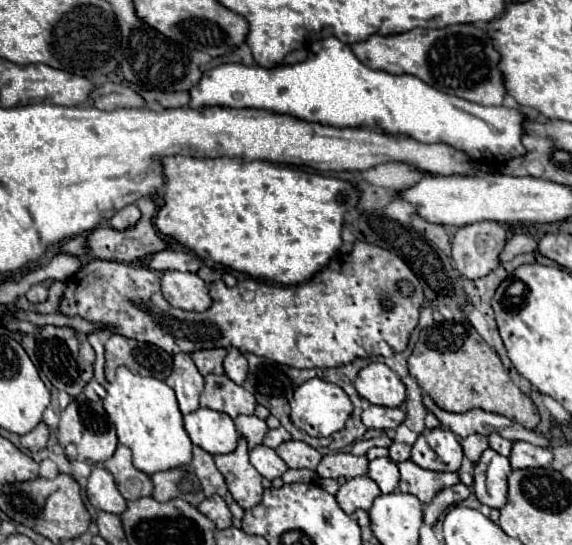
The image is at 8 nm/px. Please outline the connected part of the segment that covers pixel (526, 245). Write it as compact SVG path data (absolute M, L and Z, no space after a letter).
M530 234L512 236L512 238L506 242L506 248L504 248L502 254L500 254L500 262L508 262L508 260L512 260L514 256L524 254L524 252L534 252L536 248L538 248L538 242L536 242Z

